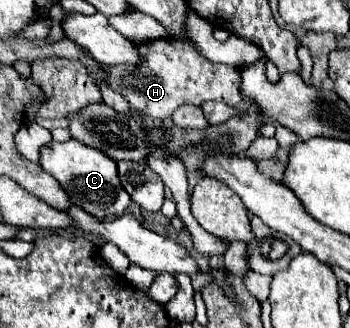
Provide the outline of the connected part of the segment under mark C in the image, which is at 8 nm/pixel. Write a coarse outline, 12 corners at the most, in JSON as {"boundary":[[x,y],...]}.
{"boundary":[[75,139],[43,145],[39,165],[99,219],[131,203],[117,163]]}

